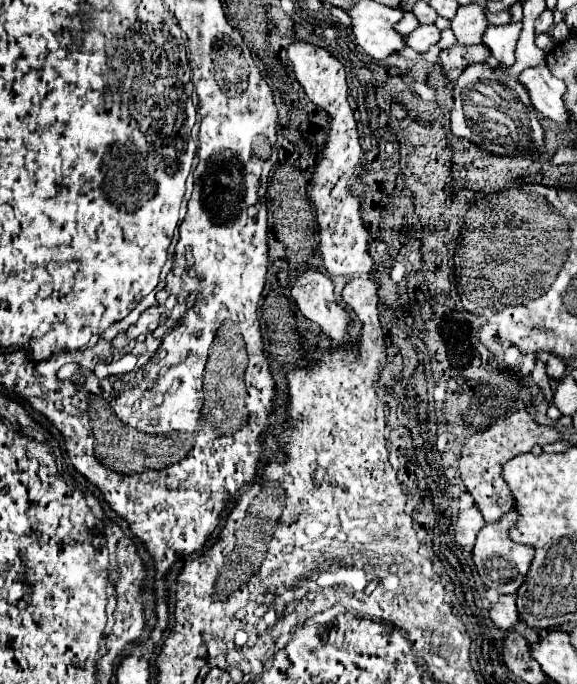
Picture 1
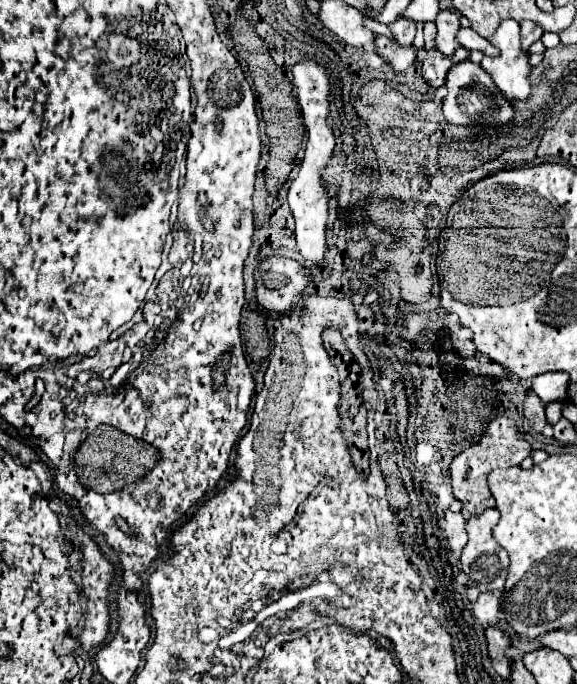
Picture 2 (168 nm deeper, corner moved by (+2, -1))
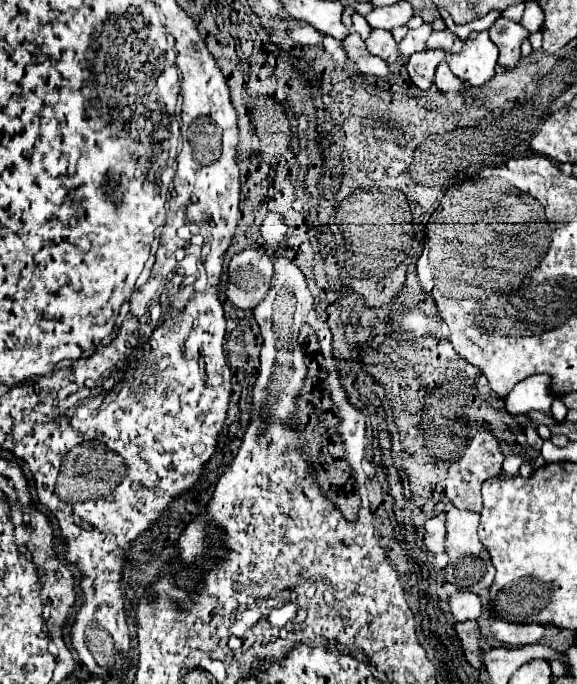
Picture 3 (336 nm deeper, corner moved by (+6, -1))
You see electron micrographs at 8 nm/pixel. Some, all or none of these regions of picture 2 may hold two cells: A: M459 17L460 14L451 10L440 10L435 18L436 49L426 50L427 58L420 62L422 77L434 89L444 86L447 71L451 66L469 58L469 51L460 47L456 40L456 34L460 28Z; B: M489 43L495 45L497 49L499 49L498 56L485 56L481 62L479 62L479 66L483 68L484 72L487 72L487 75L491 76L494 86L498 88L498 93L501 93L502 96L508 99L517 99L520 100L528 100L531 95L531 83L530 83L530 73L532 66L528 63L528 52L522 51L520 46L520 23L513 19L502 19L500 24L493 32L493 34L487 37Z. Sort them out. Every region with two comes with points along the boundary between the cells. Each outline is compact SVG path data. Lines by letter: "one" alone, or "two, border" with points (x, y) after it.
A: two, border (459, 47), (450, 55), (445, 55), (436, 49)
B: one

